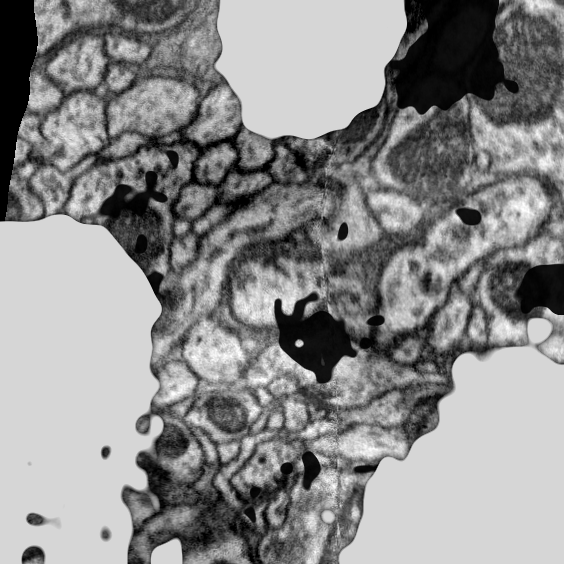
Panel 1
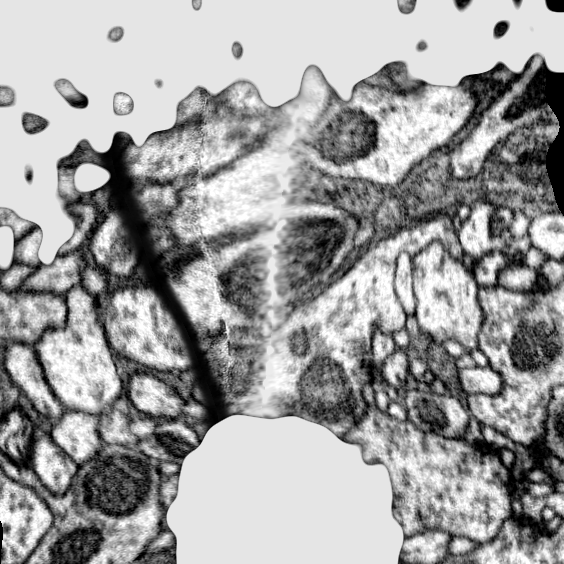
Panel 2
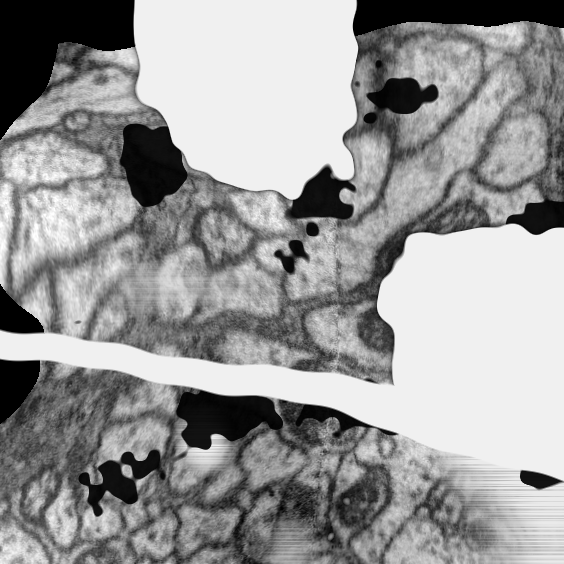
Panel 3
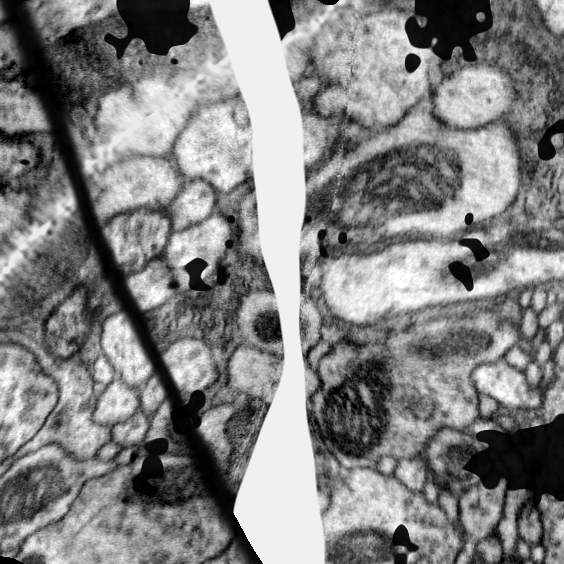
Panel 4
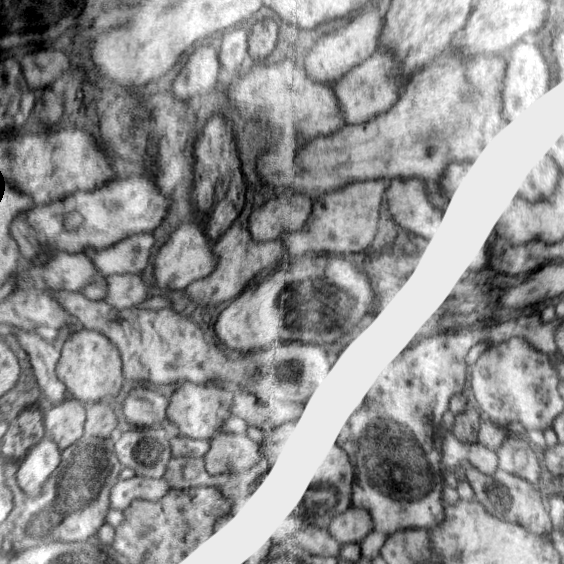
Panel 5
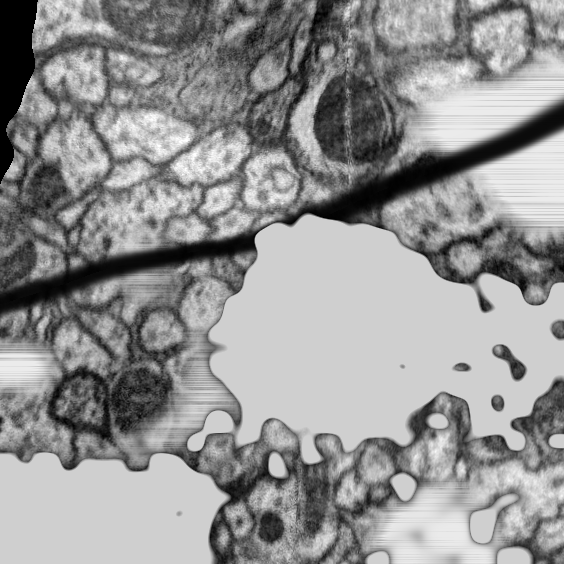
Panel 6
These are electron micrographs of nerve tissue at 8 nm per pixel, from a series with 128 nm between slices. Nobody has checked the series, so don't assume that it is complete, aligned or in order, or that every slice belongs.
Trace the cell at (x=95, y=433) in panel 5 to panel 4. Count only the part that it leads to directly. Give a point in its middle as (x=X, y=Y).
(x=152, y=396)

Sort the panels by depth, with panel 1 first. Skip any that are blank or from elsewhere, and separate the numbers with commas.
1, 6, 5, 2, 3, 4

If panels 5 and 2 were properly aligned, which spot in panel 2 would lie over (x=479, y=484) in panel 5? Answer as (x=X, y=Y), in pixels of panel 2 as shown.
(x=415, y=401)

